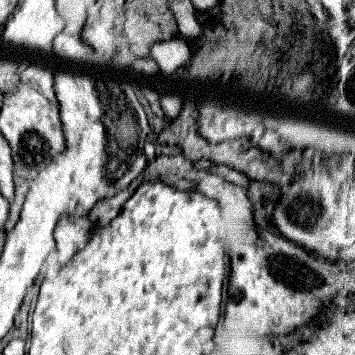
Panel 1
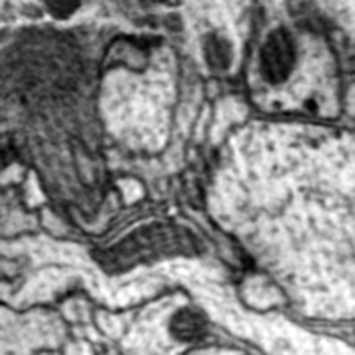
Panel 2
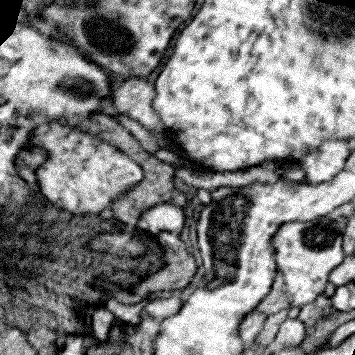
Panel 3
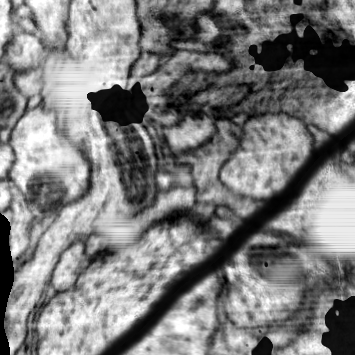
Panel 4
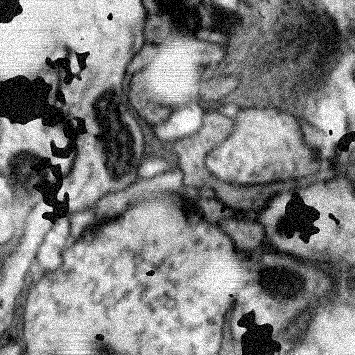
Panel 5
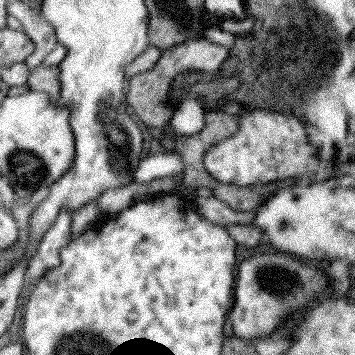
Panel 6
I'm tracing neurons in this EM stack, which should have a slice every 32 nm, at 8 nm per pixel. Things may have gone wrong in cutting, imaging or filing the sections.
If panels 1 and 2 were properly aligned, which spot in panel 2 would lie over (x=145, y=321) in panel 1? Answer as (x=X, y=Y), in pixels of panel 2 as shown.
(x=335, y=190)

